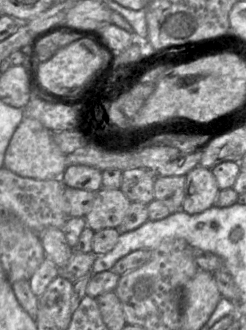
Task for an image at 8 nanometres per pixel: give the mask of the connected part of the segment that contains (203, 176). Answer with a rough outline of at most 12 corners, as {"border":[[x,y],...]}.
{"border":[[212,170],[185,177],[180,210],[196,215],[214,206],[220,189]]}

